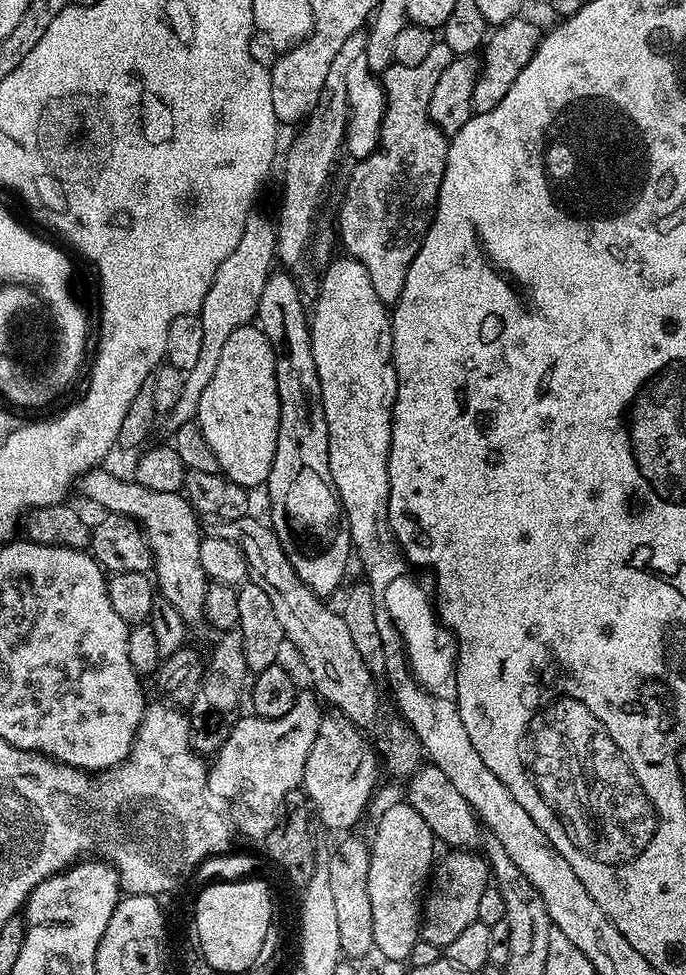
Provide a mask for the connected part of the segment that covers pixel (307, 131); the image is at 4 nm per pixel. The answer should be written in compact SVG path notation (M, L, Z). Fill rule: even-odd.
M363 31L354 33L350 38L346 38L346 42L342 42L342 50L338 50L338 54L334 54L334 62L330 62L330 70L326 74L326 82L322 85L322 94L318 94L318 102L314 107L312 107L312 112L306 117L306 119L299 125L300 133L292 140L292 145L288 148L288 153L283 153L282 164L284 160L284 185L280 188L280 213L274 216L274 227L276 230L276 260L279 263L284 263L281 265L292 266L288 264L296 264L304 256L304 251L306 253L309 251L310 243L314 238L314 229L312 230L312 222L316 218L316 207L320 204L320 199L324 196L324 187L328 184L328 179L332 176L332 167L336 164L336 155L340 152L340 147L344 144L344 135L350 132L350 122L348 126L348 111L350 111L350 105L347 100L347 86L344 79L344 68L348 68L348 64L352 64L352 56L356 56L356 52L360 52L360 44L367 44L367 35Z

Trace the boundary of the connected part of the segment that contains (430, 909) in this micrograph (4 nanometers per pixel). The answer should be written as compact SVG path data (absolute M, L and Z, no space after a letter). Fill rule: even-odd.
M452 850L444 861L435 865L422 900L422 919L420 921L420 939L431 942L443 950L476 921L478 901L482 890L490 886L490 869L487 859L472 850Z

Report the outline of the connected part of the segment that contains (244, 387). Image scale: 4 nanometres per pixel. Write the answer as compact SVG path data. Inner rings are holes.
M252 324L240 325L234 330L234 334L230 334L230 338L226 338L226 346L222 346L222 358L218 358L218 370L214 370L210 386L202 390L202 398L196 411L195 423L200 425L210 450L214 450L214 458L218 458L220 472L229 476L238 486L249 490L255 490L259 484L260 487L267 485L270 466L274 462L280 421L275 361L274 350L262 329Z

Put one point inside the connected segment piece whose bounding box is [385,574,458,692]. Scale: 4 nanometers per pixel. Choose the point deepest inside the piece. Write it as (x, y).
(431, 649)

